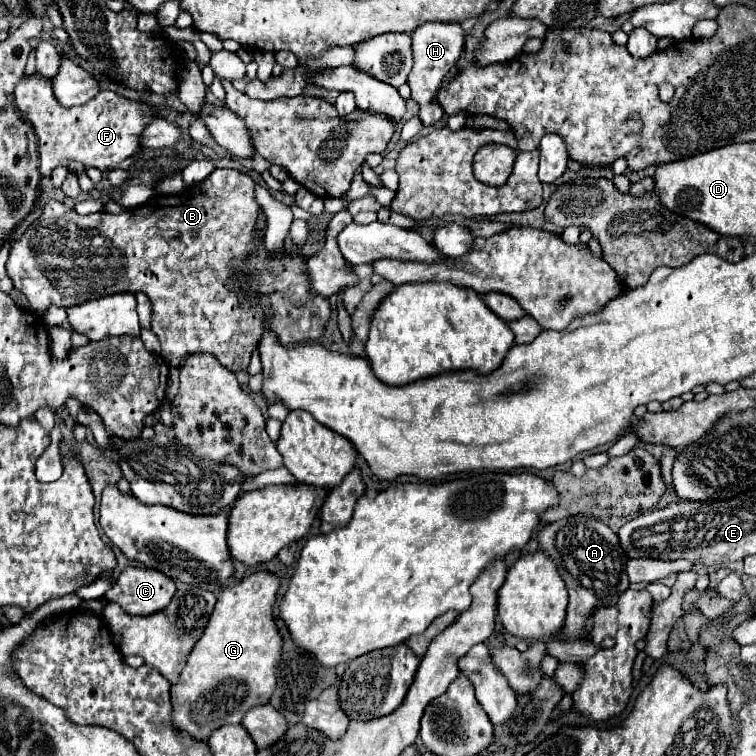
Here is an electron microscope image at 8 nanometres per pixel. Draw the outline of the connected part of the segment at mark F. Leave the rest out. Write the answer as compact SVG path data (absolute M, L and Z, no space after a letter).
M40 73L22 75L20 83L14 89L16 105L26 121L32 123L38 135L38 151L40 151L40 173L50 177L58 165L68 167L72 161L82 163L84 167L96 167L102 173L118 167L128 157L142 155L142 131L148 121L158 117L156 107L120 97L112 91L98 93L90 103L82 107L64 109L54 101L52 79L42 79Z

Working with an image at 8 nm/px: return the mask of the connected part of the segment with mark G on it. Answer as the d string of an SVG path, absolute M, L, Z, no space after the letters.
M254 571L244 577L238 585L226 587L216 601L216 607L208 619L208 625L198 639L194 651L190 653L186 667L180 673L178 685L172 685L172 705L174 705L174 725L194 739L208 741L210 733L214 733L222 725L238 725L242 717L258 705L264 705L272 697L272 689L276 687L276 667L282 659L282 635L276 627L276 619L272 615L276 605L276 593L280 589L280 577L272 571Z

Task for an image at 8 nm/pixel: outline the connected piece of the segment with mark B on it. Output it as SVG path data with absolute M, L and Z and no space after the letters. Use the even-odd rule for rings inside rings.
M214 169L202 183L188 187L180 195L154 195L146 203L126 209L120 215L98 211L80 217L74 209L50 199L42 217L14 241L6 271L14 289L26 295L36 313L46 311L50 305L74 307L112 293L142 291L152 303L152 331L160 339L160 355L168 365L176 367L186 355L202 351L212 353L226 369L236 373L250 365L252 347L256 347L256 321L270 317L270 325L278 333L280 343L288 345L318 339L330 317L328 299L310 291L302 257L284 251L272 267L266 261L264 245L256 247L252 243L258 215L254 185L254 179L246 173ZM302 321L308 321L308 329L302 329Z

